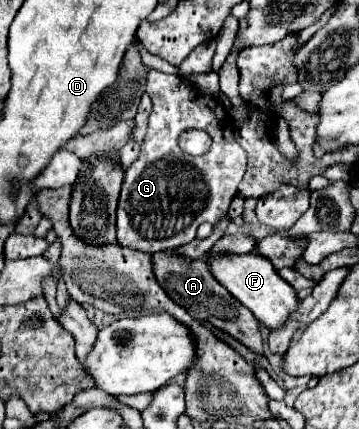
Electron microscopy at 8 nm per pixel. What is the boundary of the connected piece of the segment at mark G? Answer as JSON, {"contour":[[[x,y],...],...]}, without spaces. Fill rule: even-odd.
{"contour":[[[158,70],[148,72],[146,94],[152,100],[152,112],[148,120],[148,134],[142,144],[138,160],[128,168],[122,184],[122,194],[118,202],[118,244],[124,248],[142,250],[148,254],[174,250],[182,244],[188,244],[196,236],[196,228],[202,222],[218,224],[222,218],[228,218],[228,208],[232,198],[238,192],[238,184],[246,172],[246,152],[234,140],[234,122],[226,108],[216,98],[204,96],[196,86],[182,80],[176,74],[164,74]],[[186,128],[200,128],[210,134],[212,148],[204,156],[188,156],[178,148],[178,134]]]}

